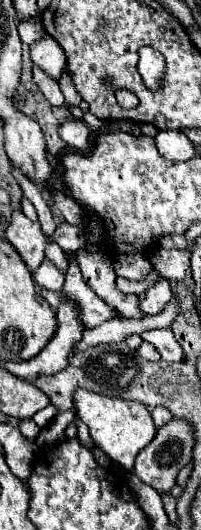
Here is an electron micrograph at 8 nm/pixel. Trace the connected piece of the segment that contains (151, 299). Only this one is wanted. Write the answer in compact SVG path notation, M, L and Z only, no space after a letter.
M161 279L157 283L157 287L151 287L143 297L139 297L139 309L143 315L157 315L163 311L163 307L169 303L169 299L171 299L169 281Z

